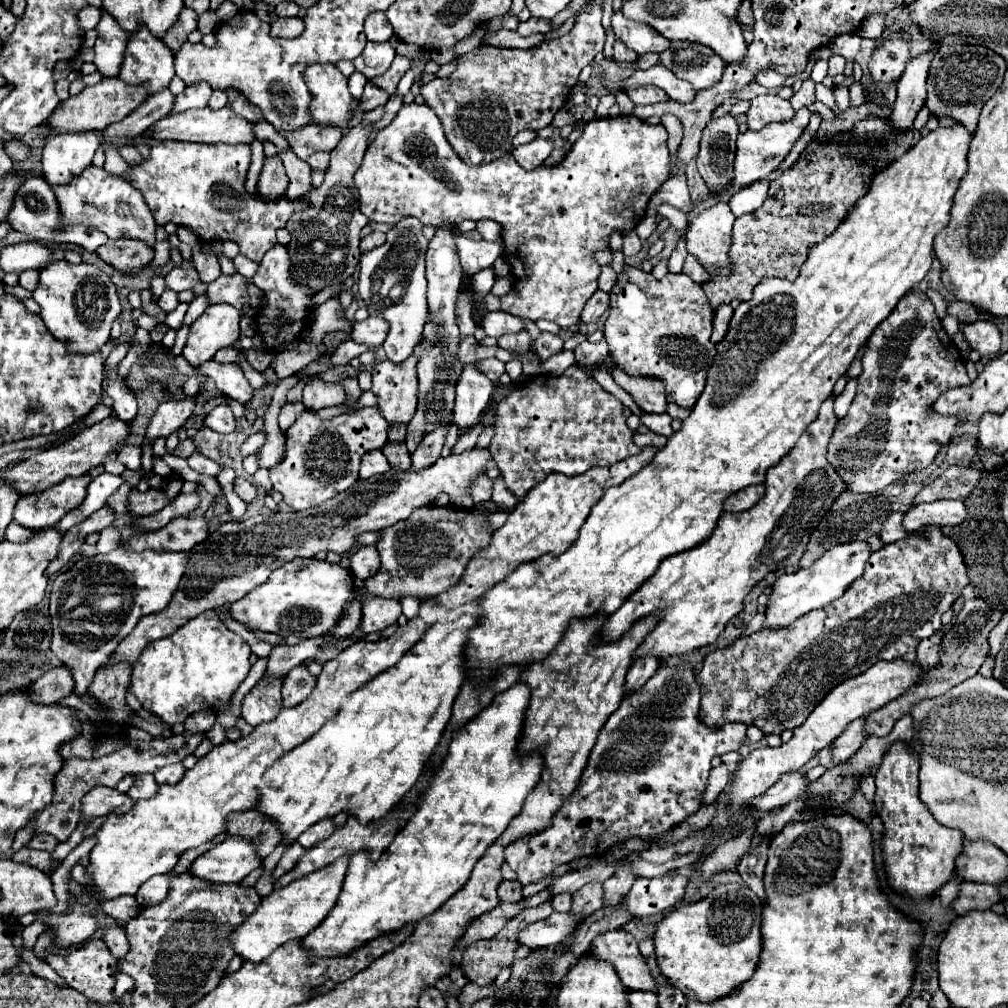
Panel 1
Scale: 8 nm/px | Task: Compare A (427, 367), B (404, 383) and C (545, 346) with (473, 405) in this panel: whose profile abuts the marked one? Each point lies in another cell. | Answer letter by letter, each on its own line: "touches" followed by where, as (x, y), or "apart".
A: touches (453, 403)
B: apart
C: apart

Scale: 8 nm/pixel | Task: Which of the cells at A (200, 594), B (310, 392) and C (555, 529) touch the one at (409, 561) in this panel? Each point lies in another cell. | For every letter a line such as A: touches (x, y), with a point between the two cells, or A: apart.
A: touches (405, 517)
B: apart
C: touches (477, 553)

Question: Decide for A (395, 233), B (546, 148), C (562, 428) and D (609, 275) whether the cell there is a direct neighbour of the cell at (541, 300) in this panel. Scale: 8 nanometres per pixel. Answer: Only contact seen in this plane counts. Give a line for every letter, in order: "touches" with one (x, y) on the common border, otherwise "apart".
A: touches (411, 216)
B: touches (523, 167)
C: apart
D: touches (597, 277)

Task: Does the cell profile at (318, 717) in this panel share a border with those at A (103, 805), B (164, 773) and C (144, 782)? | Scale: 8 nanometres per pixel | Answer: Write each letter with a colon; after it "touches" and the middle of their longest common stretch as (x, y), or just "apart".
A: touches (120, 811)
B: touches (176, 782)
C: touches (149, 797)

